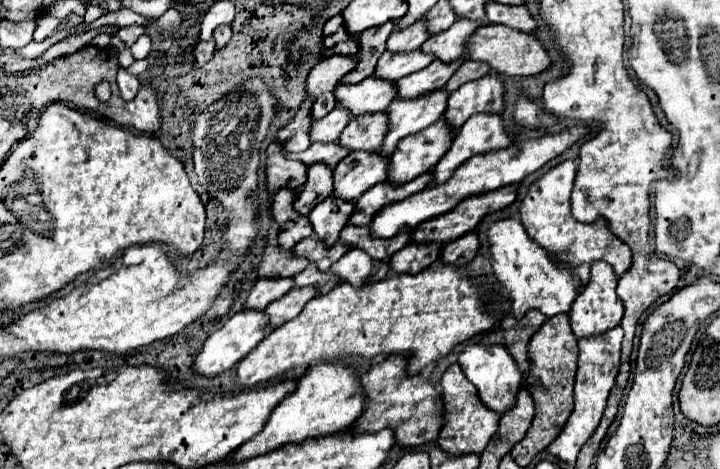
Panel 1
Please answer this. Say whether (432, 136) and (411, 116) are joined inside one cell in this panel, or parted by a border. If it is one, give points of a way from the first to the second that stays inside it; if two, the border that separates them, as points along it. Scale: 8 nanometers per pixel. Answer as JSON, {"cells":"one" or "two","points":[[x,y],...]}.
{"cells":"two","points":[[389,158],[402,138],[413,135],[413,133],[420,133],[429,125],[433,125],[433,123],[442,119]]}

